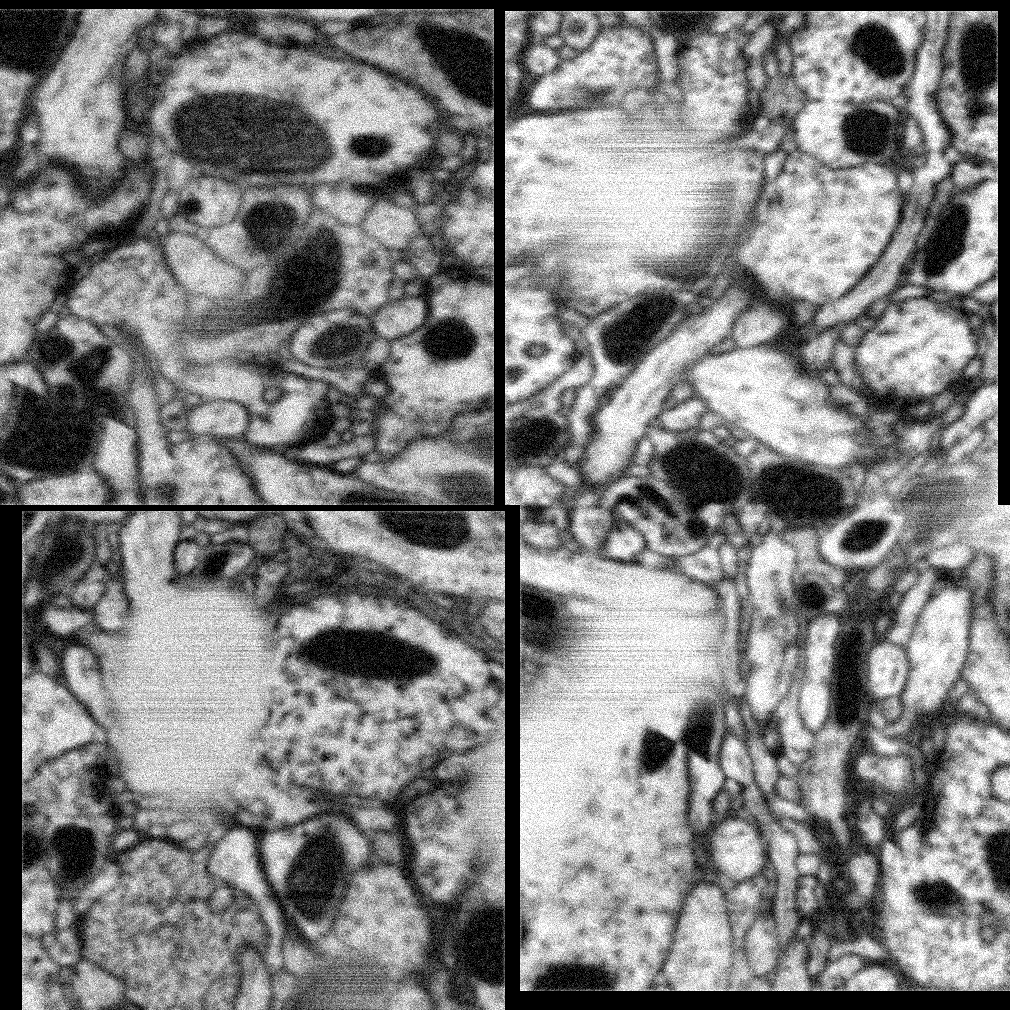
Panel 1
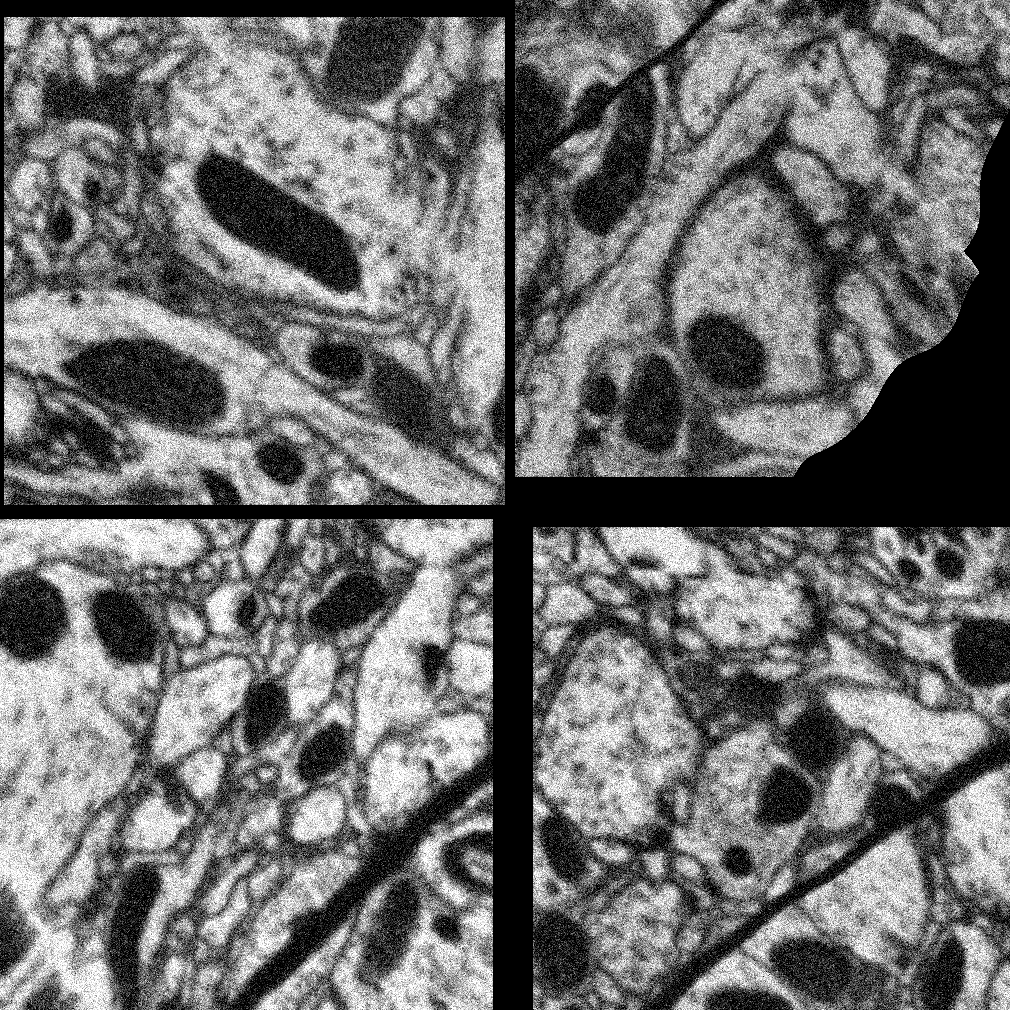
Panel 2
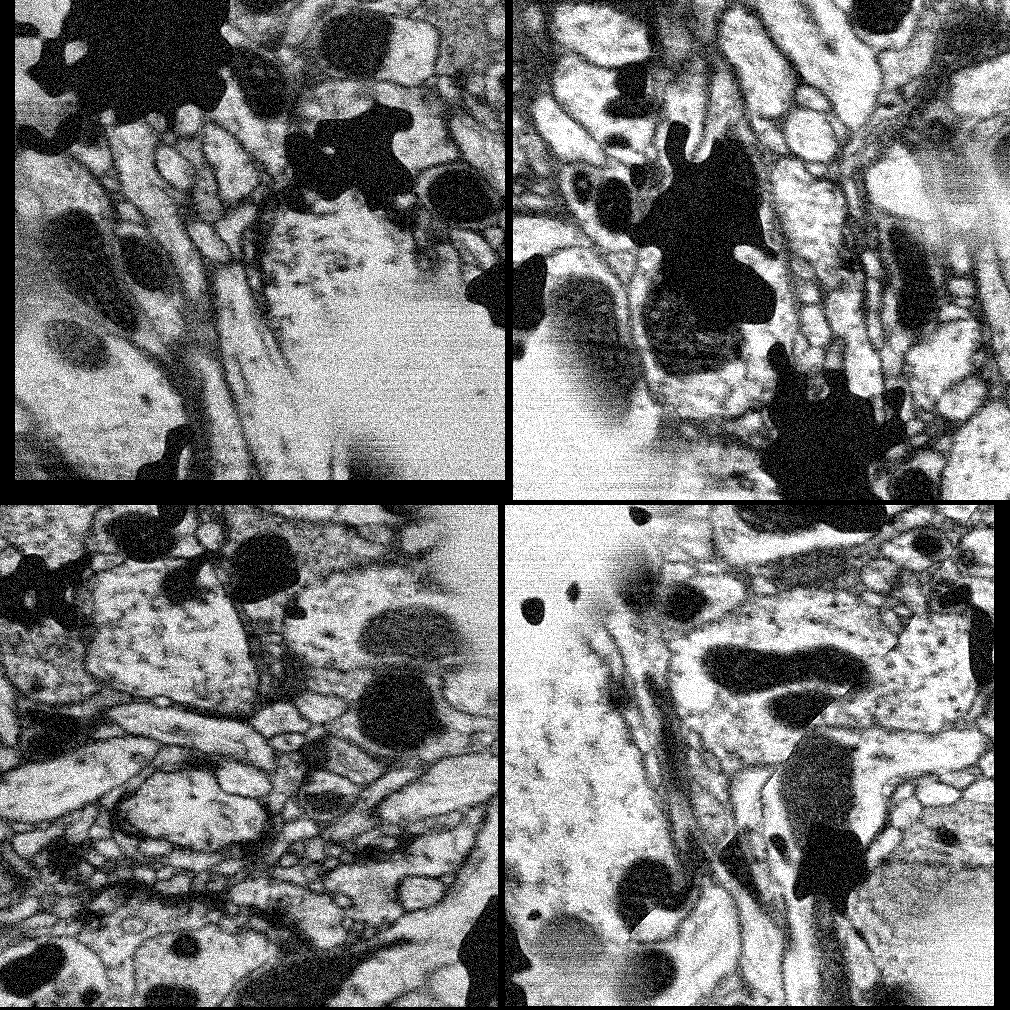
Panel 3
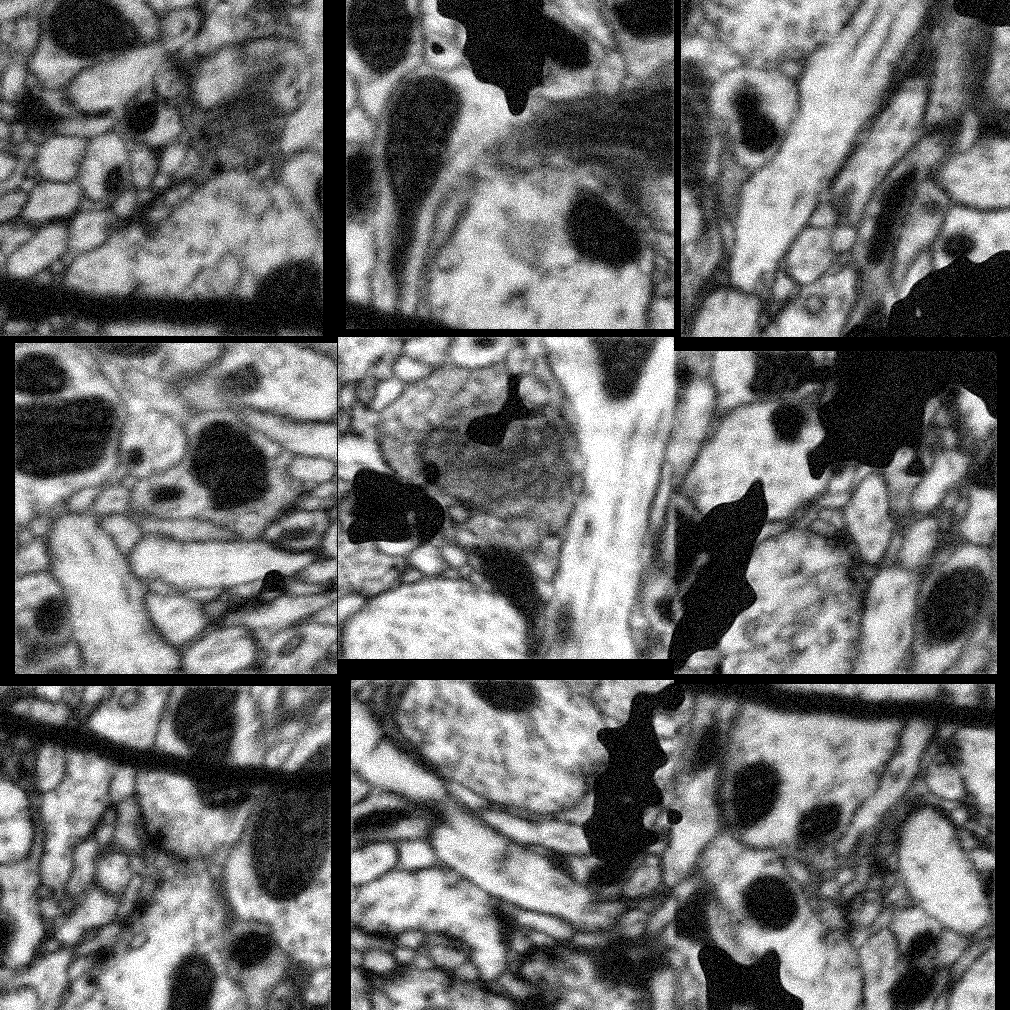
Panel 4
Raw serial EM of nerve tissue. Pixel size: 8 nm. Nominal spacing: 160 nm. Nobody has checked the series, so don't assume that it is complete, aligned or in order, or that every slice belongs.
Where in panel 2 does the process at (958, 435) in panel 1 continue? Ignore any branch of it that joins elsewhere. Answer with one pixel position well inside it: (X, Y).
(545, 327)

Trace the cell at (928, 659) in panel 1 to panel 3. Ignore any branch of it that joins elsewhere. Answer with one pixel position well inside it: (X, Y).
(765, 77)

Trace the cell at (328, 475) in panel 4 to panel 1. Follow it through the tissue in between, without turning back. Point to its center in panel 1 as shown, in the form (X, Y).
(342, 202)

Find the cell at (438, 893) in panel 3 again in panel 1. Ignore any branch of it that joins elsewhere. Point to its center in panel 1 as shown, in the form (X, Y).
(221, 418)

